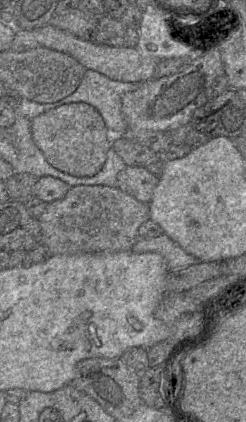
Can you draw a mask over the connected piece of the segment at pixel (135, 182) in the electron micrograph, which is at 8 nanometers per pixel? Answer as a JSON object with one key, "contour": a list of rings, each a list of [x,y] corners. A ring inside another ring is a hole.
{"contour":[[[126,166],[117,174],[117,186],[137,200],[149,204],[159,176],[150,173],[145,166]]]}

